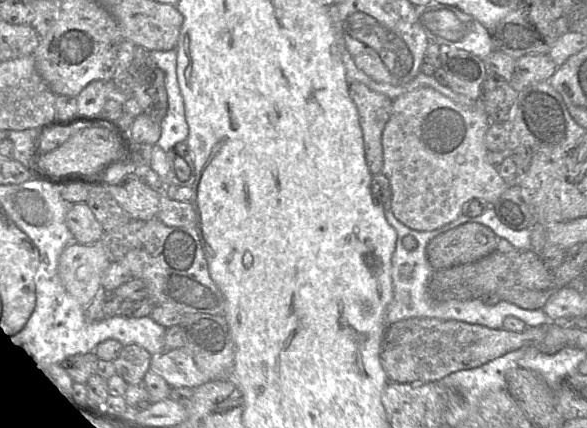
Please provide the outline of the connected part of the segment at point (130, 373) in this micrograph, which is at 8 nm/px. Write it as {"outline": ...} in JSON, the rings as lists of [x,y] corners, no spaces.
{"outline":[[[130,344],[122,346],[120,353],[113,360],[116,375],[128,385],[139,383],[150,368],[151,355],[142,347]]]}

